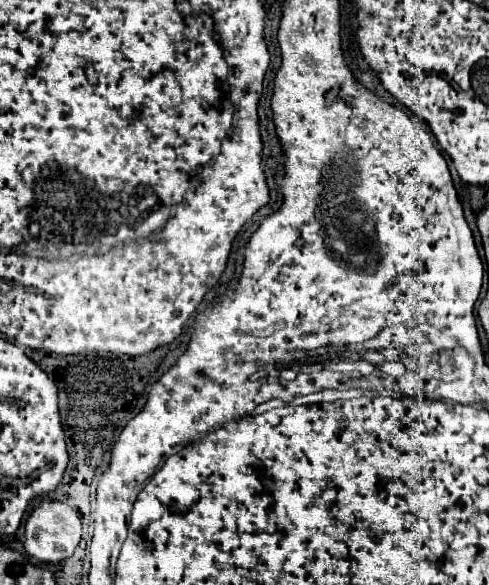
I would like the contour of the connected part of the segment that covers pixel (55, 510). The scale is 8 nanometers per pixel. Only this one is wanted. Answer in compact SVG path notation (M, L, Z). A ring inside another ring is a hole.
M42 501L40 505L36 505L24 529L26 529L26 543L24 543L26 553L42 563L58 563L68 559L78 547L82 535L78 511L62 501Z

